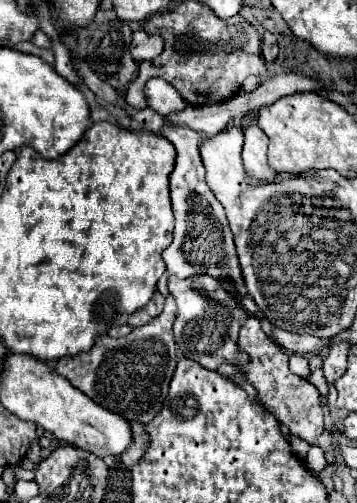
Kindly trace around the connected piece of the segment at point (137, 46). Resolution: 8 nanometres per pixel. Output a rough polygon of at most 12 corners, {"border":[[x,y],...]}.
{"border":[[133,34],[131,56],[151,60],[163,52],[159,36]]}

